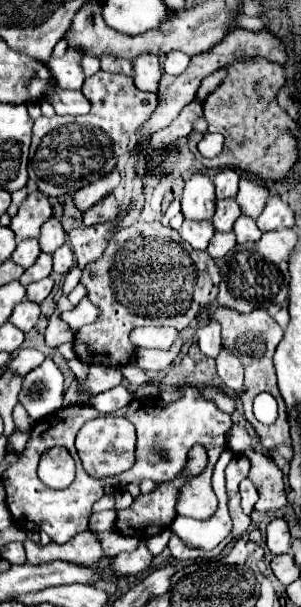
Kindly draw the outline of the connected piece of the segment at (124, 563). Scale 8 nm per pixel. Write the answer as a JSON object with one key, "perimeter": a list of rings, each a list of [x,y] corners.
{"perimeter":[[[139,541],[139,547],[129,553],[119,553],[113,559],[113,571],[115,575],[129,575],[129,573],[139,573],[151,565],[153,555],[147,549],[147,541]]]}

